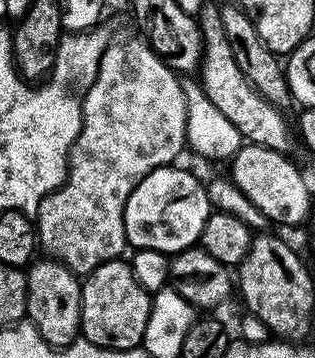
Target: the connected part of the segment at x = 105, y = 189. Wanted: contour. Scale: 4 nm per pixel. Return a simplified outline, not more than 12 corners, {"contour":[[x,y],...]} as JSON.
{"contour":[[108,41],[42,253],[80,276],[128,249],[123,213],[187,146],[180,75]]}

